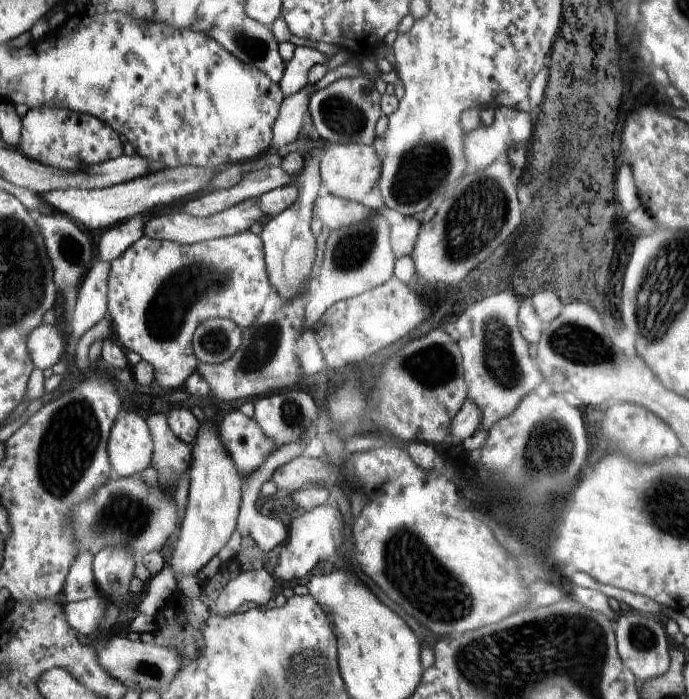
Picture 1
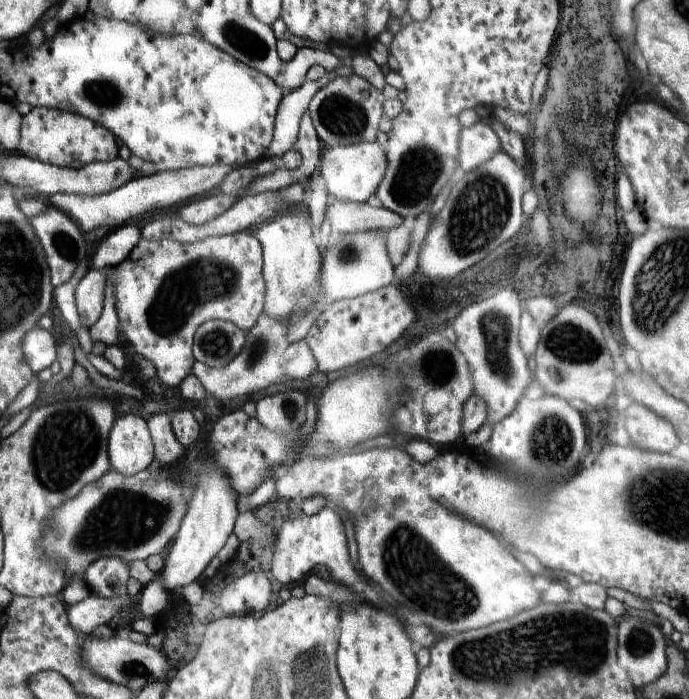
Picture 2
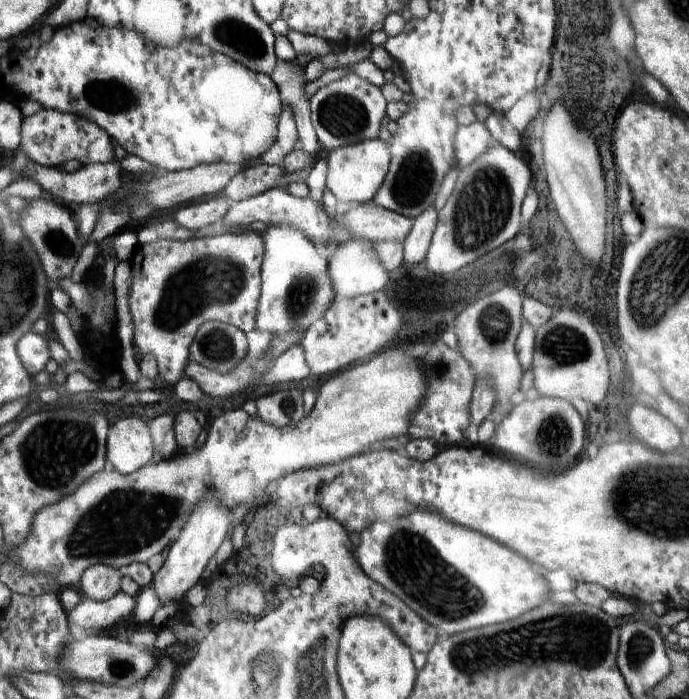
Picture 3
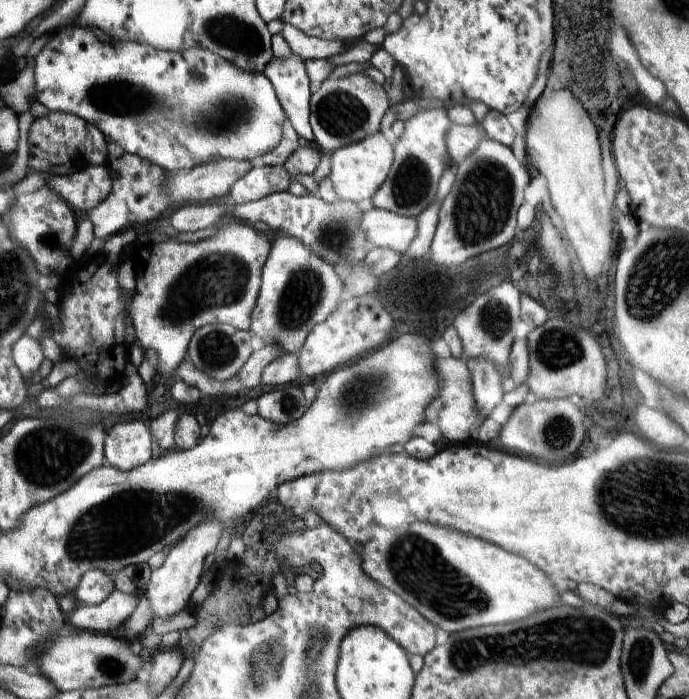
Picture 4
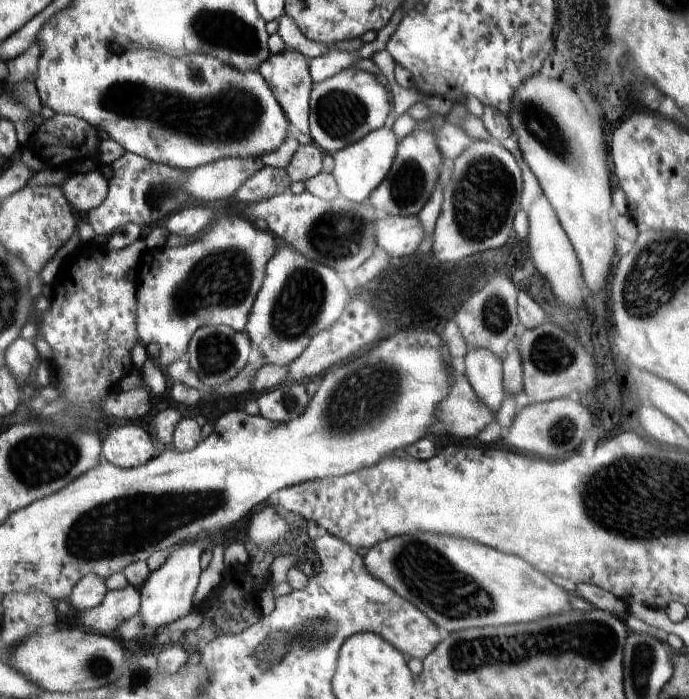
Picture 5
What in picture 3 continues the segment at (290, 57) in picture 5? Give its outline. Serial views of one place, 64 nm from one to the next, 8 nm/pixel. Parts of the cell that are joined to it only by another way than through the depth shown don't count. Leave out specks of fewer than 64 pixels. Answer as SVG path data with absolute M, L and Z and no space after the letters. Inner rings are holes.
M277 62L274 70L268 75L278 86L282 100L287 107L291 108L298 139L303 143L303 151L311 156L311 164L301 171L286 173L283 183L288 186L290 183L304 183L316 162L315 152L318 150L318 139L312 126L311 110L309 107L309 94L305 91L307 80L304 72L296 65L288 65Z

